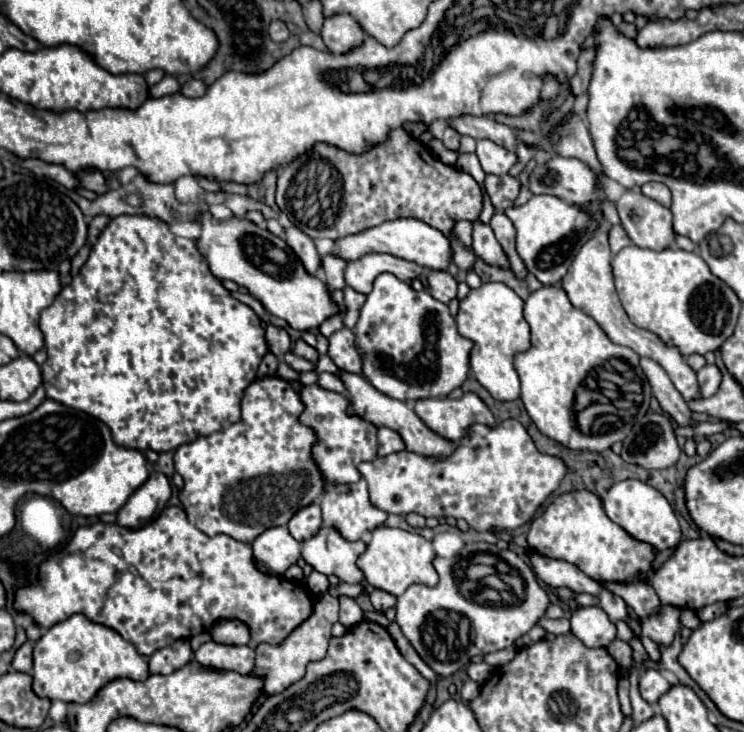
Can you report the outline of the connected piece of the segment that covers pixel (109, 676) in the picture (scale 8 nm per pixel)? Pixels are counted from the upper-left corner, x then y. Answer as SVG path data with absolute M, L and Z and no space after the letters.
M74 614L64 622L48 628L34 646L34 692L50 700L86 704L94 694L116 678L146 680L150 676L146 658L124 640L116 630L88 620L84 614Z

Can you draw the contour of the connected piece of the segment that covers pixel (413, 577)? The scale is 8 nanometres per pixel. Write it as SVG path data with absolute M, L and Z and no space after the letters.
M380 526L372 532L368 550L360 556L358 566L362 568L366 580L374 588L400 596L412 584L424 584L424 586L438 584L438 572L434 570L434 564L432 564L434 558L436 558L436 550L434 550L432 542L428 542L420 534L412 534L412 532L406 532L400 528Z

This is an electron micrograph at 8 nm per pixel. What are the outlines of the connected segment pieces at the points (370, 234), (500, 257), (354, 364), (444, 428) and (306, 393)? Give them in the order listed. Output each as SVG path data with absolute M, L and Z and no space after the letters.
M398 218L392 222L384 222L380 226L368 228L366 232L336 240L334 254L344 260L356 260L358 256L364 256L366 252L386 252L386 254L416 262L424 268L434 268L434 270L446 270L452 264L452 256L454 256L448 236L444 236L440 230L436 230L416 218Z
M472 222L472 246L480 258L484 258L488 264L496 264L502 268L508 268L506 256L502 252L502 246L498 244L492 228L482 222Z
M342 328L328 338L328 356L332 358L332 362L338 368L360 374L360 356L354 348L354 332L352 330Z
M472 392L464 394L460 400L452 398L418 400L414 404L414 412L432 432L450 442L462 440L462 432L466 432L466 428L470 428L470 424L474 422L494 424L494 416L486 408L486 404Z
M318 384L304 386L300 390L302 402L306 410L302 412L302 422L314 428L318 436L318 444L314 444L314 460L318 468L322 468L322 476L326 476L328 484L350 484L358 482L358 464L366 460L374 460L378 442L376 442L376 426L366 424L358 416L346 414L346 398L338 392L330 392L320 388Z

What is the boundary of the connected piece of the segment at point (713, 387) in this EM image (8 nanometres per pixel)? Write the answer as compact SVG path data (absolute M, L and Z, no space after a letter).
M706 364L704 368L698 370L698 382L702 384L702 396L710 398L718 392L720 382L722 382L722 372L716 364Z

